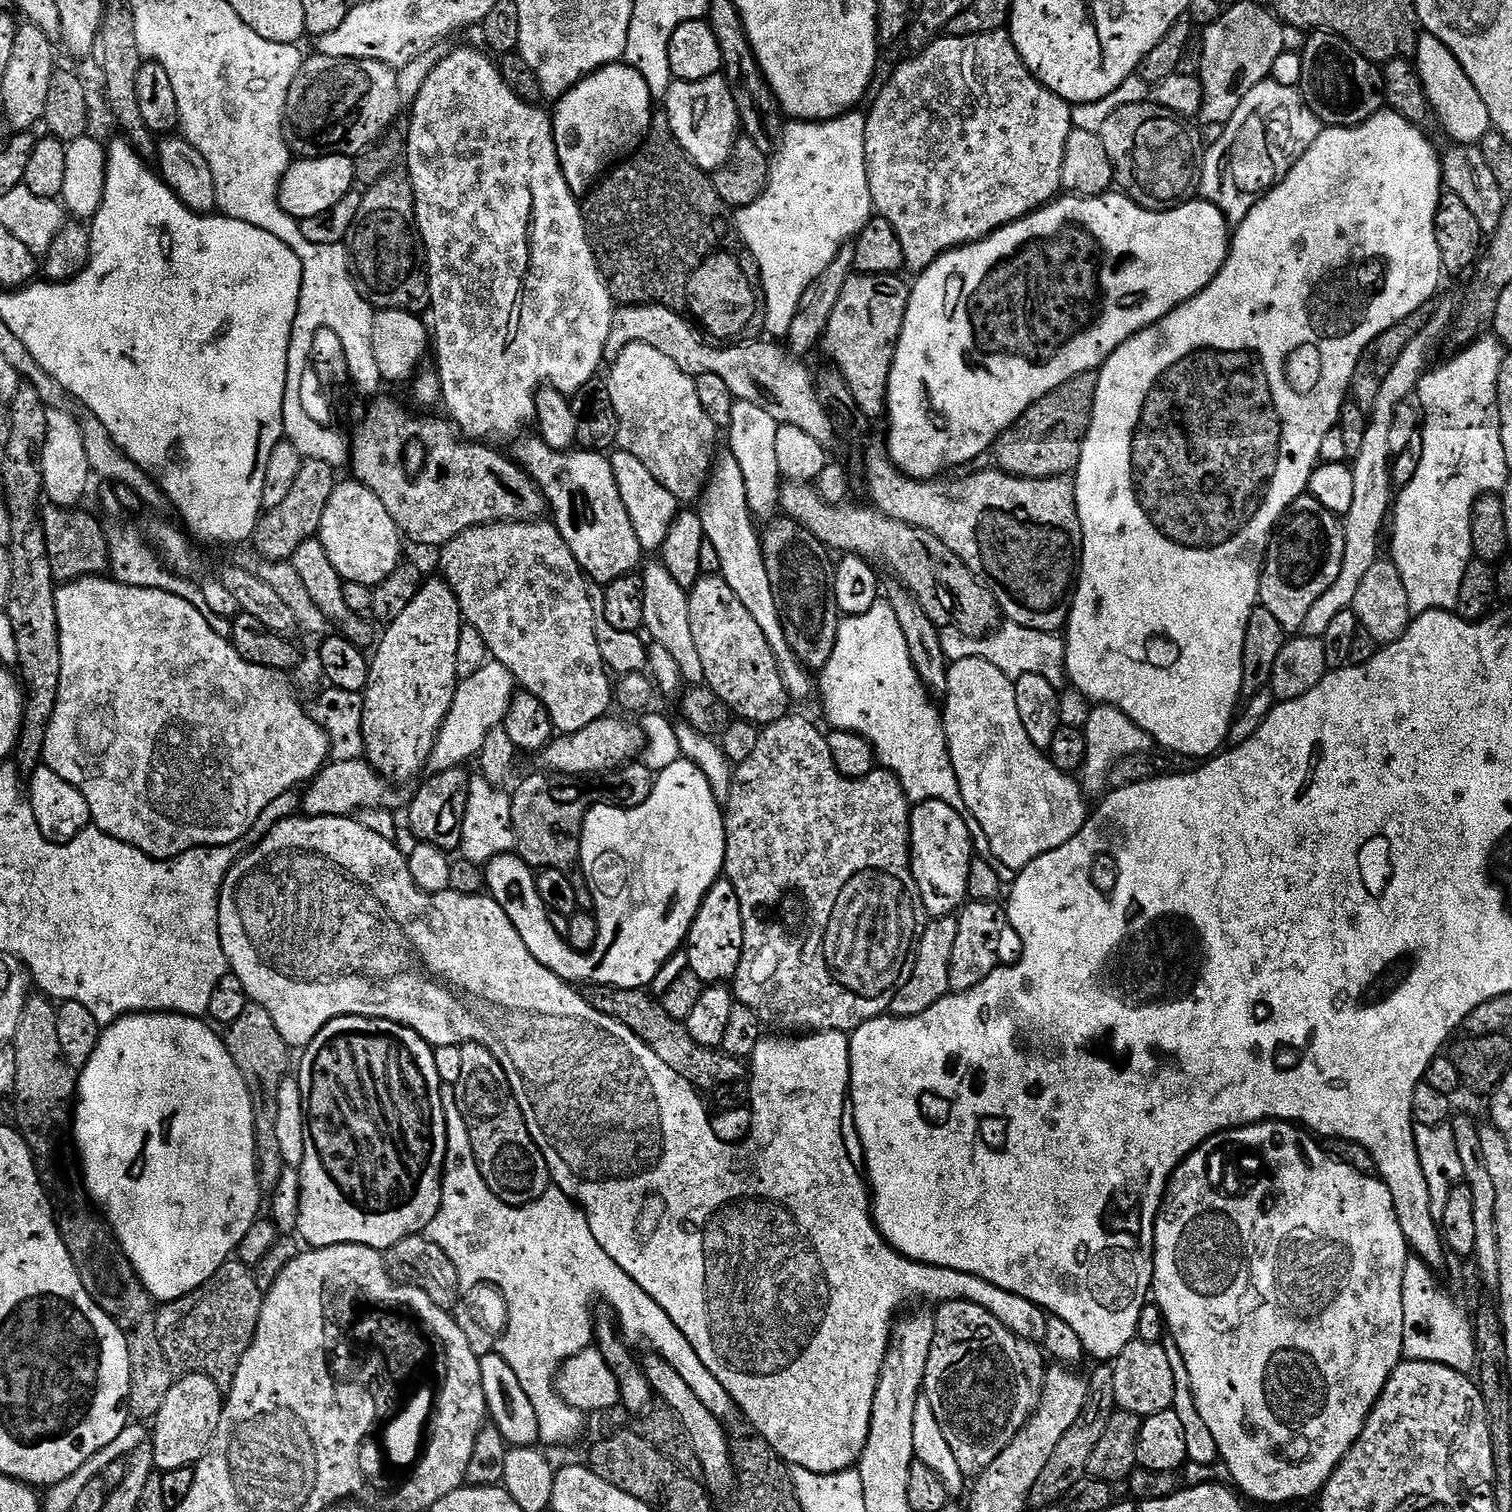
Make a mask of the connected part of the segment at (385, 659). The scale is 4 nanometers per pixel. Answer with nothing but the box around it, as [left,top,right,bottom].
[361,578,462,782]

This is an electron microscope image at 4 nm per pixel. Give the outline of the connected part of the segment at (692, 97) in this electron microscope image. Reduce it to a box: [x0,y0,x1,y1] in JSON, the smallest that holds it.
[662,75,741,174]

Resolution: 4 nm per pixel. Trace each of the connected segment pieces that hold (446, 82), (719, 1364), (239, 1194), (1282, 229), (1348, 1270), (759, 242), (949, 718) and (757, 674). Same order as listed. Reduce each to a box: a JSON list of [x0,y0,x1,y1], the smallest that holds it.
[[406,48,614,442],[218,814,1050,1475],[80,1012,262,1302],[1064,110,1444,758],[1152,1120,1410,1504],[734,110,867,338],[942,658,1090,870],[688,574,790,726]]

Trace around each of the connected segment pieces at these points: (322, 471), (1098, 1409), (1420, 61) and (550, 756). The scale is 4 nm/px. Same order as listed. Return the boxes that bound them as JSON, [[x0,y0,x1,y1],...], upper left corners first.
[[250,460,338,561],[1028,1366,1117,1509],[1414,34,1490,145],[542,718,644,778]]

